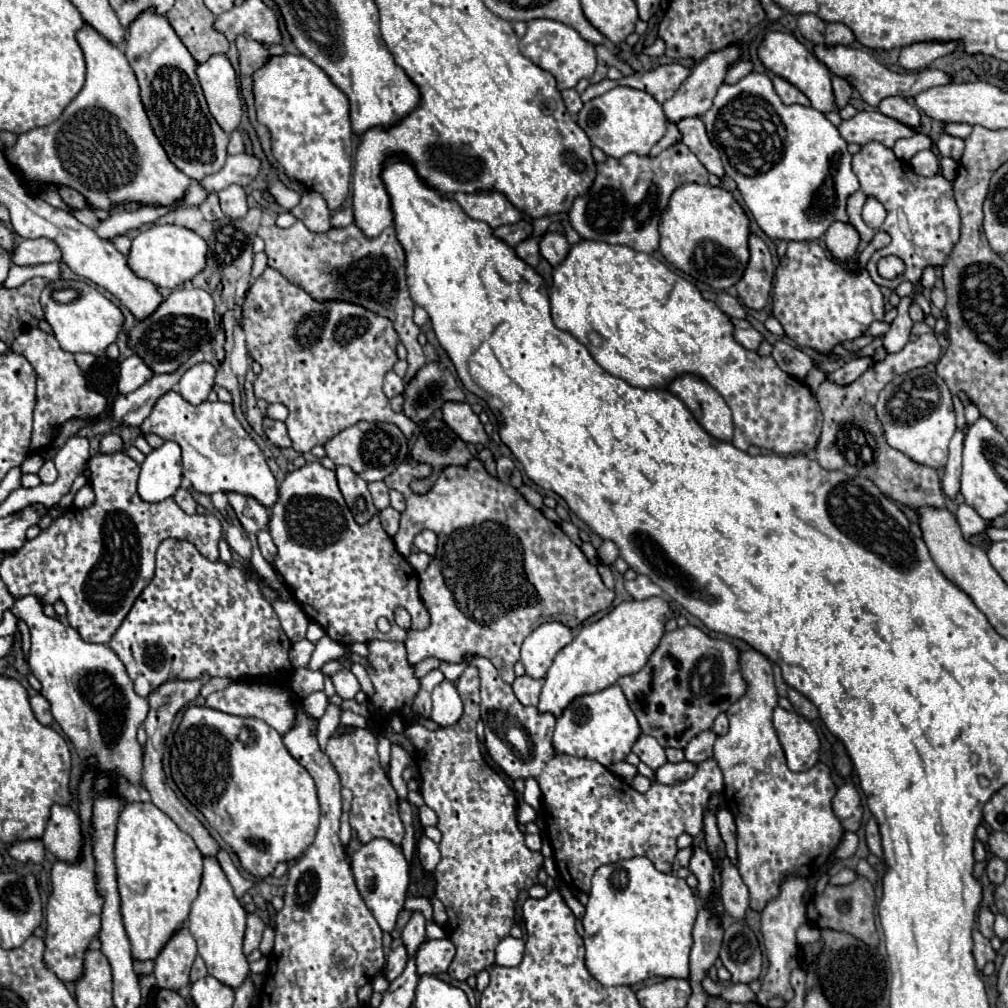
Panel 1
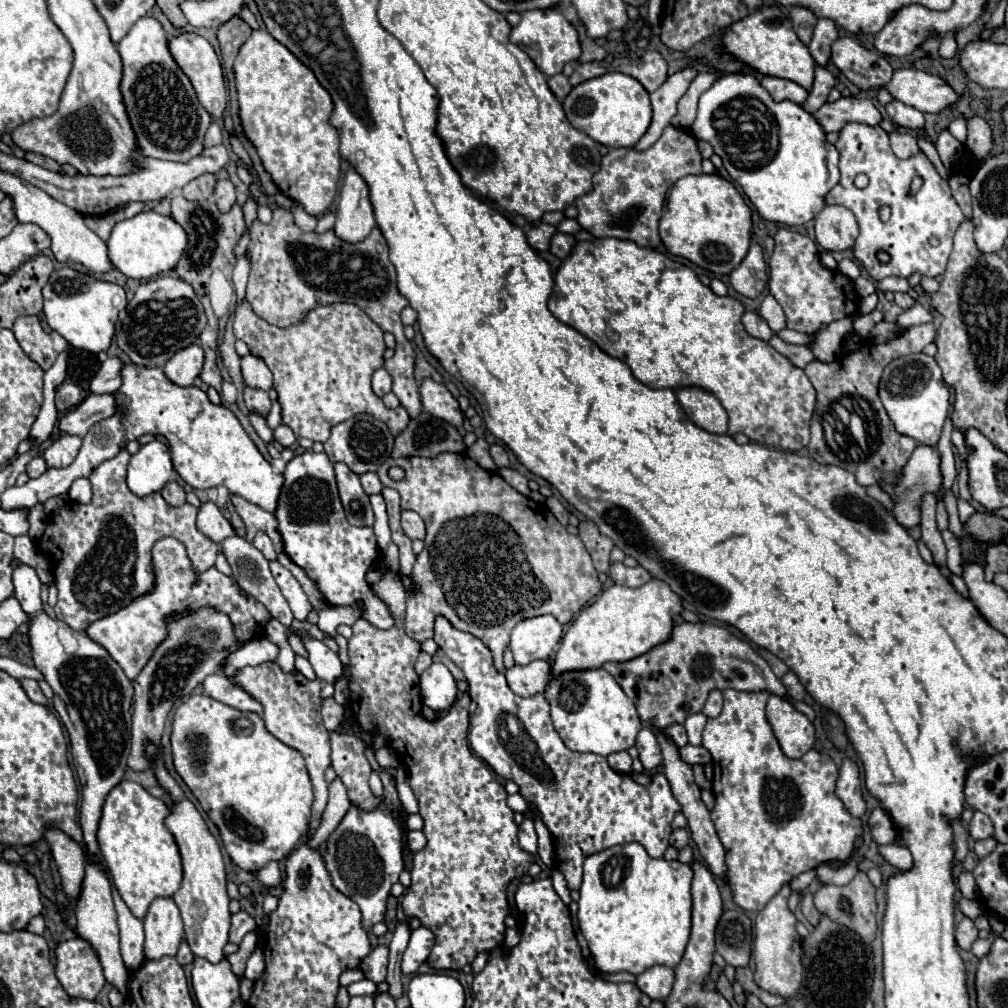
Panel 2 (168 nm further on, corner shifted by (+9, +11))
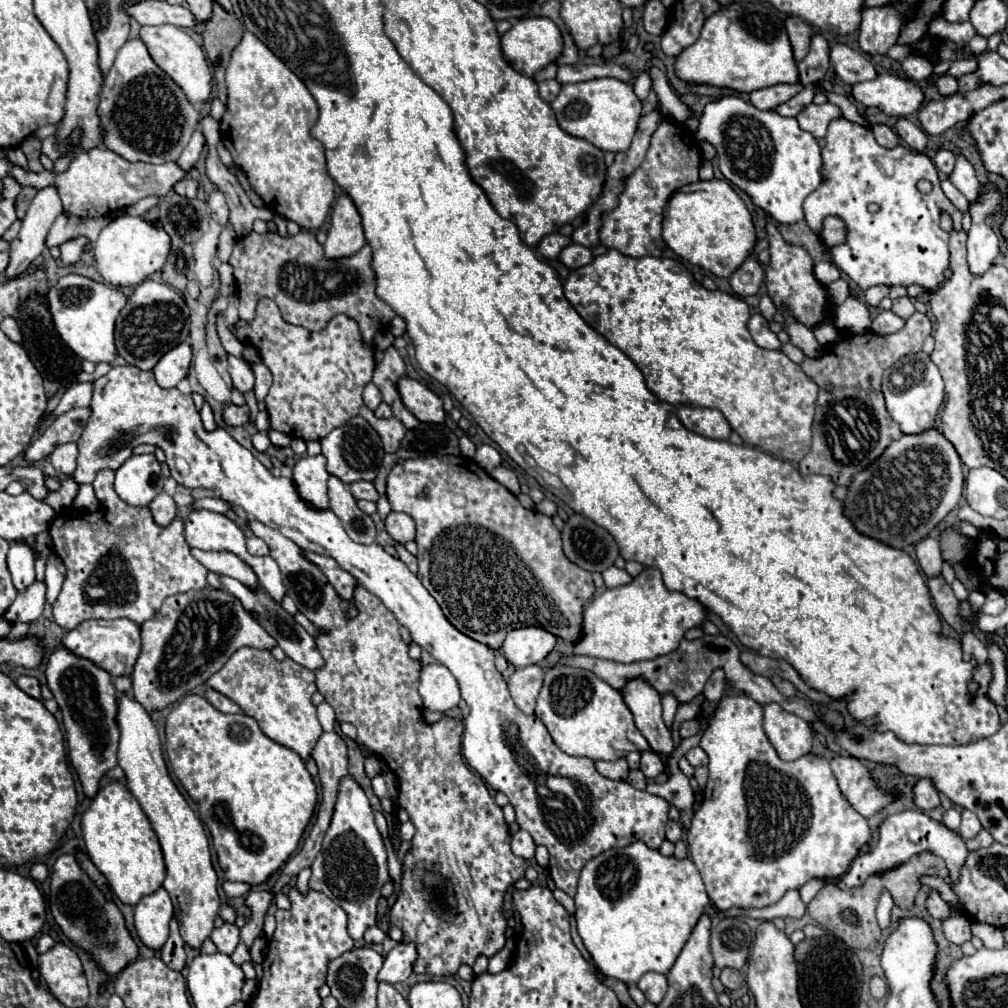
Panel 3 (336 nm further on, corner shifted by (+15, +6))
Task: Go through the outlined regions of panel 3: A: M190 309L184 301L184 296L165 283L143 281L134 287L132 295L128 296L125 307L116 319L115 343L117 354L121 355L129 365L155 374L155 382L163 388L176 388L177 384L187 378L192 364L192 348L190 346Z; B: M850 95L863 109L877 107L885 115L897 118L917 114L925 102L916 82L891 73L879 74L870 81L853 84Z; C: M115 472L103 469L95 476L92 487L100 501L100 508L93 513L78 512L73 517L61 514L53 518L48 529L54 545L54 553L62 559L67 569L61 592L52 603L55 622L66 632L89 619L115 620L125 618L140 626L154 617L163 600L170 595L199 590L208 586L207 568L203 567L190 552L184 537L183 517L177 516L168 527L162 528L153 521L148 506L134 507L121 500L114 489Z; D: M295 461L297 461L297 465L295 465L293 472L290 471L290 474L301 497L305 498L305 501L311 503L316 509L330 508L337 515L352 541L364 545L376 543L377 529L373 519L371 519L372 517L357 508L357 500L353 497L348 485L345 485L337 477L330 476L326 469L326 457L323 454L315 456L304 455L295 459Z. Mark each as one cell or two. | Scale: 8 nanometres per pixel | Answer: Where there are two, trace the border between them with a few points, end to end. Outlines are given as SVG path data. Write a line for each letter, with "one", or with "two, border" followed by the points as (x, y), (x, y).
A: two, border (188, 341), (182, 341), (173, 346), (152, 369)
B: one
C: one
D: two, border (330, 476), (327, 480), (329, 507)

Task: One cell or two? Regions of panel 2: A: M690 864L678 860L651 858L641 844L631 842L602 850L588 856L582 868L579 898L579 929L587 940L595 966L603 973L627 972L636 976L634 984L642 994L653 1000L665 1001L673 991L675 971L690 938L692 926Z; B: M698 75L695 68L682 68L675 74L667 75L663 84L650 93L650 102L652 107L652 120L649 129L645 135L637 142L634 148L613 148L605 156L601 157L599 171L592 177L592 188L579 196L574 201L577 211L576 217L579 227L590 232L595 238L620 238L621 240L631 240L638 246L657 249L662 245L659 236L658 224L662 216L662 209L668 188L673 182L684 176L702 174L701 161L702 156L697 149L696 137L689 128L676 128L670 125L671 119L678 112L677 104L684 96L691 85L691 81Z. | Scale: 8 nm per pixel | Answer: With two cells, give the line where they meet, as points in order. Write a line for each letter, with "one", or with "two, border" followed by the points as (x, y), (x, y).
A: two, border (673, 969), (662, 964), (653, 965), (644, 969), (636, 977)
B: two, border (670, 125), (667, 125), (662, 130), (660, 136), (648, 147), (641, 150), (634, 149)

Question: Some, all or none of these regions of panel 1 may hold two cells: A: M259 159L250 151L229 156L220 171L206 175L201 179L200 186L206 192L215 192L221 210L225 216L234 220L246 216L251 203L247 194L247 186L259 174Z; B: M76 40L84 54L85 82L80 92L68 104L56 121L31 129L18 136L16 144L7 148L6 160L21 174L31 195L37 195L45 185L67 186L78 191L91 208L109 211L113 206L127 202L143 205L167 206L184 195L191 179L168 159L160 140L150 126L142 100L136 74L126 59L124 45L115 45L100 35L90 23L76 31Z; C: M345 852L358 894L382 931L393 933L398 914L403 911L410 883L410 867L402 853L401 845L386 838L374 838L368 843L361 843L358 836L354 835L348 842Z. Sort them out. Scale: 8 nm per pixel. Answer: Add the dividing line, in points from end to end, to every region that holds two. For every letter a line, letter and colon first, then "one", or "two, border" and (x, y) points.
A: two, border (246, 187), (233, 183), (216, 193)
B: one
C: one

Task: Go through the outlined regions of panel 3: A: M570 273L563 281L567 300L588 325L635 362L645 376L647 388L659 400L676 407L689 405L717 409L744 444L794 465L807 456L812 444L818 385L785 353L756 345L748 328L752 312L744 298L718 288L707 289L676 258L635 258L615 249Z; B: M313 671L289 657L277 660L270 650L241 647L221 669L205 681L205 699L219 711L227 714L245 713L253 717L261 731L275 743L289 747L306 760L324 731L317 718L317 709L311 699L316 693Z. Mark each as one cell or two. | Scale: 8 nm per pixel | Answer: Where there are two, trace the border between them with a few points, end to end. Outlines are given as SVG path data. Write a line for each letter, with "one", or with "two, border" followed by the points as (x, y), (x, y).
A: one
B: two, border (207, 688), (214, 688), (228, 696), (242, 711)

